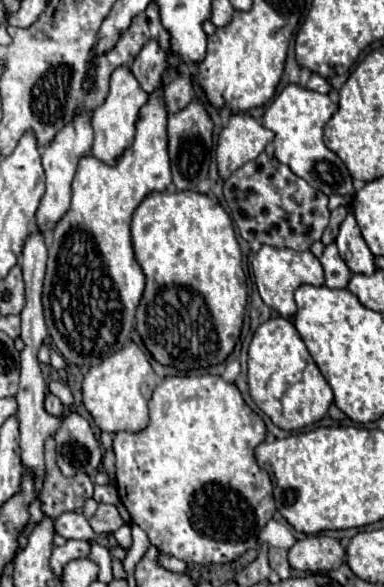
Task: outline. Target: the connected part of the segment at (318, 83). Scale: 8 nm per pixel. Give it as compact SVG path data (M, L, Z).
M312 74L312 78L308 80L306 88L312 88L314 92L324 92L324 94L328 94L328 92L330 92L328 80L324 80L324 78L322 78L322 76L318 76L318 74Z

